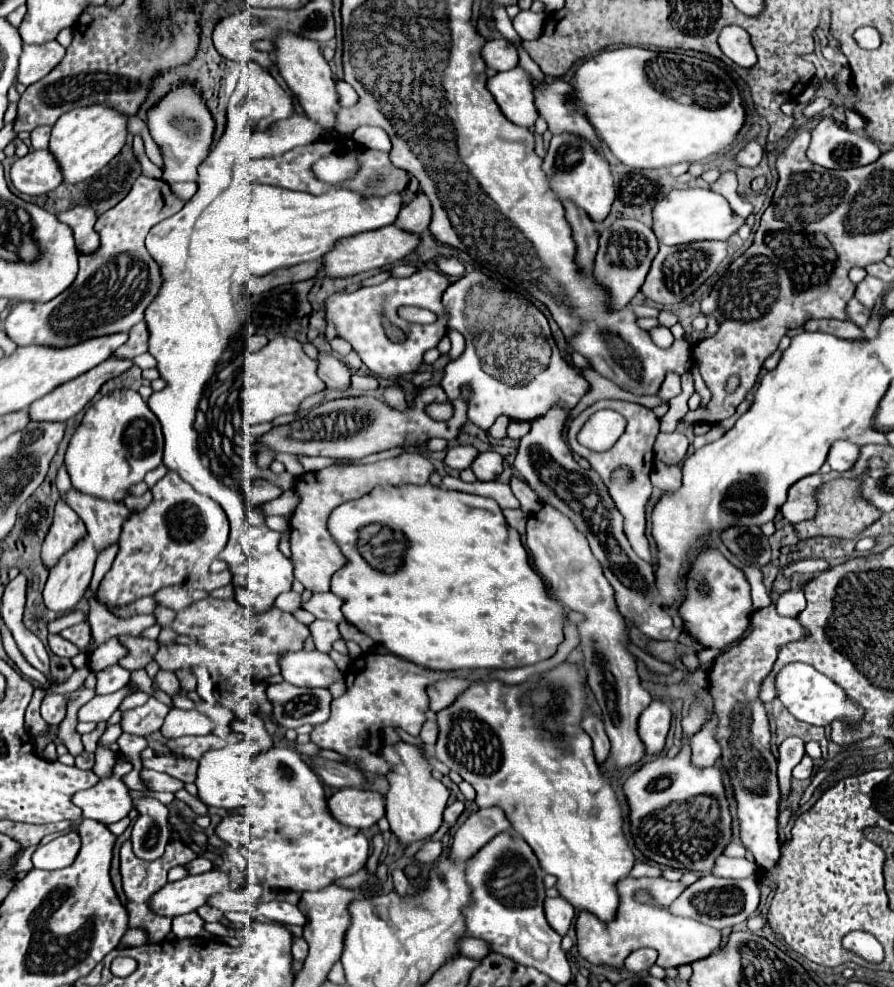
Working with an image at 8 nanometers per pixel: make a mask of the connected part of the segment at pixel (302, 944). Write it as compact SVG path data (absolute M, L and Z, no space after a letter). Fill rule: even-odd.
M293 938L293 958L297 962L303 962L307 958L307 942L303 938Z

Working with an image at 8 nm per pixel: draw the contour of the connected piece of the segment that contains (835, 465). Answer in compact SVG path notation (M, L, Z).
M837 440L829 450L827 462L831 464L831 470L845 472L845 470L853 468L853 464L859 458L859 452L861 452L861 446L853 444L849 440Z

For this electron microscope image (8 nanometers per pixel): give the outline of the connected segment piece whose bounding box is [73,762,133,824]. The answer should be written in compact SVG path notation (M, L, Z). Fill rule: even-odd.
M117 762L111 778L103 778L97 786L77 792L73 802L83 810L81 818L97 820L101 824L113 824L125 818L133 810L133 800L129 788L121 782L121 776L131 770L131 762Z

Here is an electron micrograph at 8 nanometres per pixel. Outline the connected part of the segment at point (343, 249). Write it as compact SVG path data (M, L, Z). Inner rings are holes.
M385 226L381 230L357 234L353 238L347 238L345 242L339 242L335 246L335 250L331 250L325 256L325 274L329 274L331 278L339 278L339 276L353 276L353 274L359 274L365 270L377 270L377 268L389 266L393 262L403 260L411 252L415 252L419 242L421 242L419 234L407 232L399 226Z

